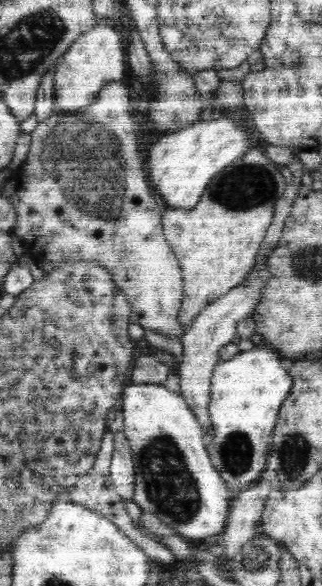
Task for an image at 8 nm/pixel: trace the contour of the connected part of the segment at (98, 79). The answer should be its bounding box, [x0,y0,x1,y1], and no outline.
[54,23,126,113]

